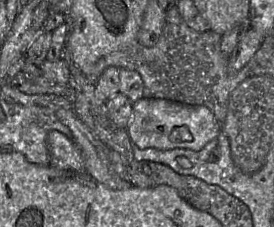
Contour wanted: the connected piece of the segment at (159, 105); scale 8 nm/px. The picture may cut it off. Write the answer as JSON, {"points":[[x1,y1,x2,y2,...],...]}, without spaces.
{"points":[[141,98,133,103,133,114,126,128,134,145,139,149,190,149,200,151,221,132,213,114,206,106,190,106,161,98]]}

